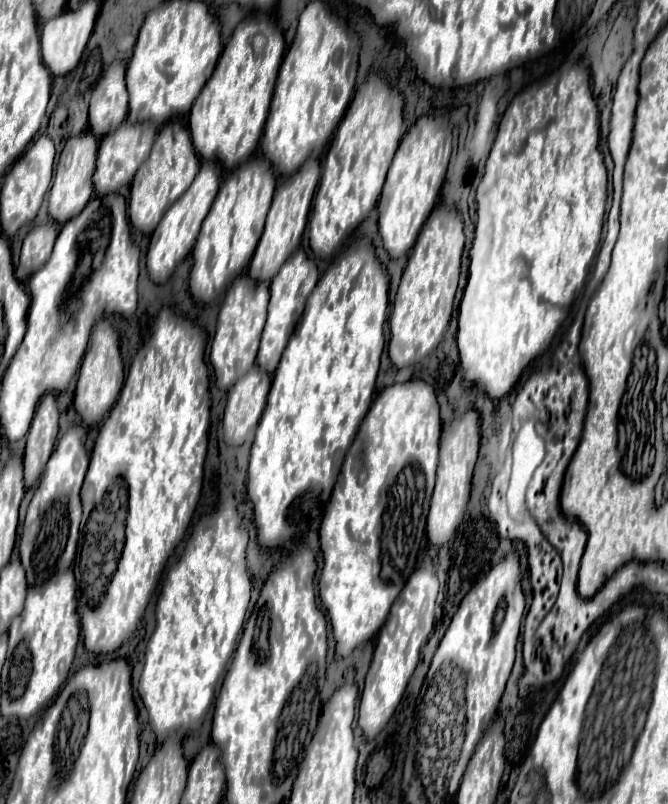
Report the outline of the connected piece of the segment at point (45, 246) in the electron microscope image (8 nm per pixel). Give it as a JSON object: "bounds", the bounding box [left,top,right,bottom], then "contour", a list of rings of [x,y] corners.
{"bounds":[16,224,58,282],"contour":[[[46,224],[46,226],[36,226],[30,230],[22,244],[22,254],[20,254],[20,264],[16,268],[16,276],[20,282],[26,282],[28,276],[38,272],[50,258],[54,242],[58,236],[58,226],[56,224]]]}

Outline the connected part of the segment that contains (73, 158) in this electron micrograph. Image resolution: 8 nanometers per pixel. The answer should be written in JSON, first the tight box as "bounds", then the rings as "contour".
{"bounds":[48,132,98,224],"contour":[[[86,132],[84,136],[70,138],[64,146],[64,152],[60,156],[60,162],[56,166],[56,176],[52,178],[50,188],[50,200],[48,200],[48,212],[58,224],[66,224],[70,218],[78,216],[84,206],[88,204],[92,196],[92,174],[94,174],[94,162],[98,152],[98,140],[92,132]]]}

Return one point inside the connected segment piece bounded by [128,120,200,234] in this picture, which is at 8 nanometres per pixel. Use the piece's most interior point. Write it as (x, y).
(167, 174)

